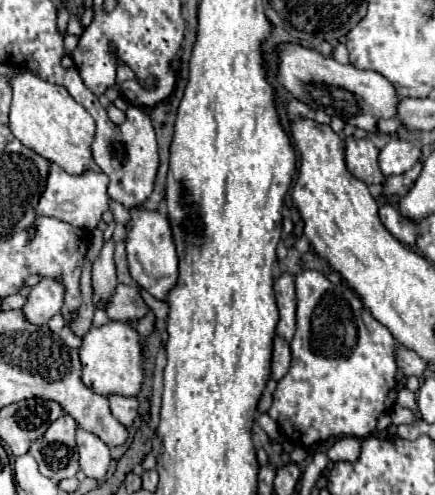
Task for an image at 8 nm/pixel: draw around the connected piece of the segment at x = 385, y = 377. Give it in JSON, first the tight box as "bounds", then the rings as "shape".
{"bounds":[268,271,396,447],"shape":[[[302,271],[296,277],[296,333],[290,341],[292,361],[288,373],[278,381],[274,391],[274,403],[268,415],[278,423],[284,437],[302,447],[312,447],[328,437],[352,435],[358,439],[368,437],[382,413],[386,413],[396,401],[396,357],[394,337],[384,327],[382,333],[370,333],[362,321],[364,303],[346,285],[330,283],[320,271]]]}

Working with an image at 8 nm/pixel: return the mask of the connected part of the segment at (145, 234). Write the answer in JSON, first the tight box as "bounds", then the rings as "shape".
{"bounds":[126,207,178,299],"shape":[[[144,207],[130,209],[130,223],[126,225],[126,253],[128,253],[128,267],[132,279],[150,291],[156,299],[166,299],[170,285],[178,279],[178,255],[172,239],[170,221],[166,215],[158,211],[150,211]]]}

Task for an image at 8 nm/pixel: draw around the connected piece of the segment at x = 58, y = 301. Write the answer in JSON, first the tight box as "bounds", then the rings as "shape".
{"bounds":[22,279,64,325],"shape":[[[40,279],[28,293],[26,303],[22,307],[22,313],[26,321],[32,325],[46,325],[50,317],[54,317],[64,301],[64,289],[58,285],[58,281]]]}

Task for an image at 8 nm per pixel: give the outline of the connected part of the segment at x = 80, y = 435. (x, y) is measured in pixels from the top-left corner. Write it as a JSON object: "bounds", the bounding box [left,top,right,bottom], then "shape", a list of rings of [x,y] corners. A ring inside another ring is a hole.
{"bounds":[76,427,110,479],"shape":[[[78,427],[76,441],[80,451],[80,469],[84,475],[94,479],[104,479],[110,465],[110,447],[94,433]]]}

